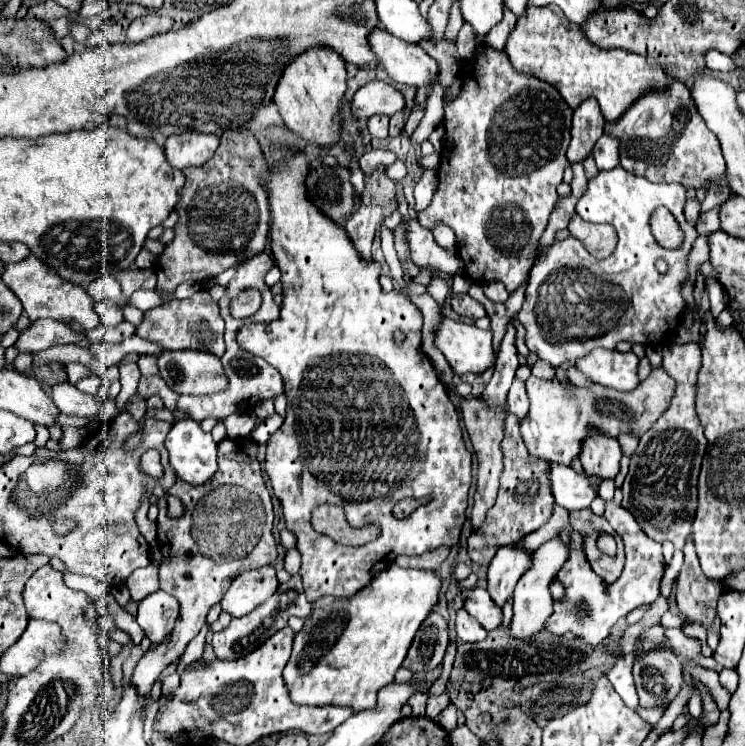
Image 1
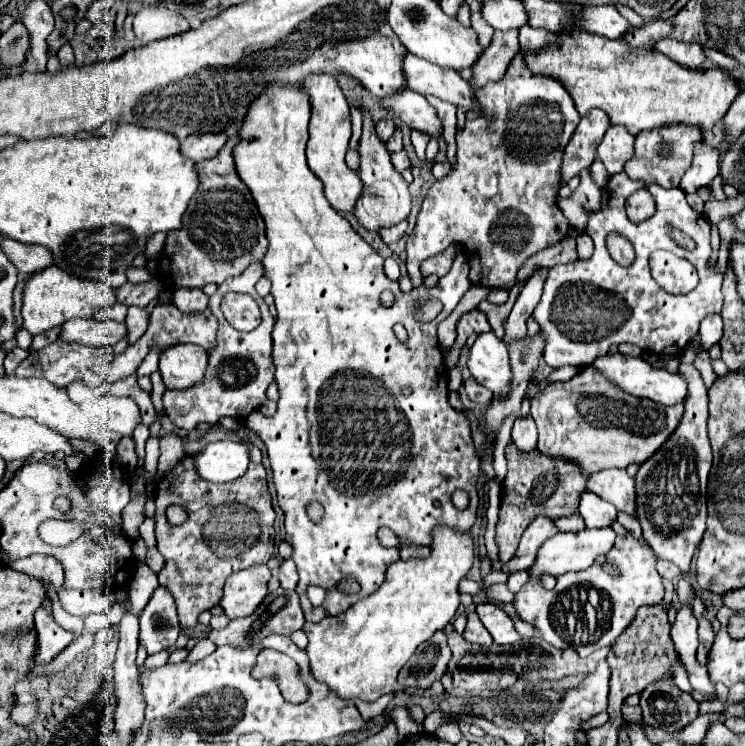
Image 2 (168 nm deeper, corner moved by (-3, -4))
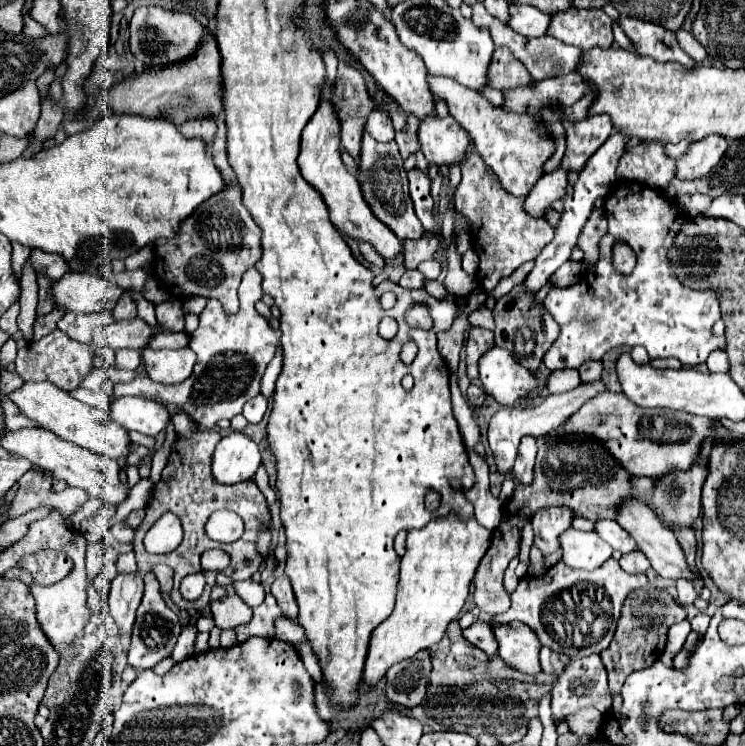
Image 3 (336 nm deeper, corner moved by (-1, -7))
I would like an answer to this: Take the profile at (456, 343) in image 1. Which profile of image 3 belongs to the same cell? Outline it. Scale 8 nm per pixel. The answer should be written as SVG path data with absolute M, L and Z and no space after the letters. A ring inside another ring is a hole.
M494 347L486 355L482 355L482 359L480 359L480 381L482 381L482 385L490 397L494 397L498 403L508 405L508 407L512 407L518 399L530 397L530 393L534 393L540 387L536 373L526 371L526 367L522 367L514 359L514 355L510 355L510 351L500 349L500 347Z

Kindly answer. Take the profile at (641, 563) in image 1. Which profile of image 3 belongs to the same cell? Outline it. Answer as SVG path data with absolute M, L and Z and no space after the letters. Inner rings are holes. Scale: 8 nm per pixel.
M608 559L592 573L576 571L558 563L550 567L544 575L526 575L520 579L516 591L512 593L512 607L490 619L490 625L506 625L510 621L526 623L540 639L542 645L556 653L568 657L586 657L604 651L616 631L622 603L632 589L644 587L648 583L646 575L628 575L620 569L616 559Z

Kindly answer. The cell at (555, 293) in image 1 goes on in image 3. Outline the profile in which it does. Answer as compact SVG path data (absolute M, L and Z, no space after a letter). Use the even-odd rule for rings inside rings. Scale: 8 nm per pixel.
M624 183L618 185L606 199L606 217L608 217L608 233L600 241L600 259L592 267L592 281L584 279L568 289L552 289L548 297L544 299L546 309L554 317L554 321L560 325L560 337L554 341L554 345L544 355L544 365L550 371L556 369L578 369L586 361L598 361L602 355L618 345L642 345L650 359L656 357L676 357L686 367L698 367L702 365L708 355L716 349L724 349L726 339L716 337L712 333L712 325L720 319L720 305L716 291L692 291L684 287L676 279L674 265L668 261L666 253L670 245L674 243L678 225L684 225L686 219L680 217L676 201L666 199L662 193L636 185L636 183ZM622 241L632 247L636 253L636 267L632 273L624 275L616 271L612 265L612 247Z

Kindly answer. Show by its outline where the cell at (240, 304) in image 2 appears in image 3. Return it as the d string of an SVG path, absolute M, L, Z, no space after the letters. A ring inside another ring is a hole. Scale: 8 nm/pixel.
M226 185L222 193L204 201L184 223L180 223L176 237L156 241L154 277L164 285L170 297L214 297L224 305L226 313L236 313L240 277L262 257L260 235L260 227L242 205L240 187Z

